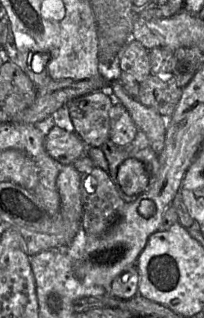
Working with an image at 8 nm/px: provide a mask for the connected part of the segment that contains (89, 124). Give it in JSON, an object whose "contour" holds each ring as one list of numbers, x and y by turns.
{"contour":[[97,90,68,103,73,131,89,147,101,147,109,139,110,110,114,98,107,90]]}

